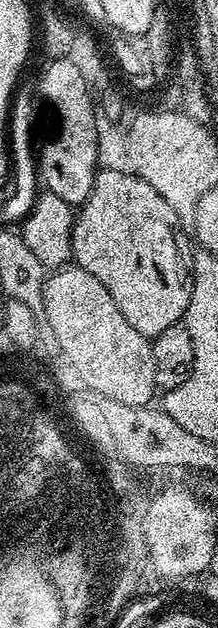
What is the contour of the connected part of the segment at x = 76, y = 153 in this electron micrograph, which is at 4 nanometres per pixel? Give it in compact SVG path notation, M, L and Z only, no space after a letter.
M55 58L50 61L51 65L43 72L39 80L38 95L47 99L49 107L55 111L55 120L59 125L55 128L55 137L37 152L37 176L42 187L48 192L57 194L57 198L65 198L73 206L81 206L89 198L89 194L95 185L95 173L100 167L98 160L98 138L97 138L97 108L96 101L85 86L84 76L77 66L68 58Z

